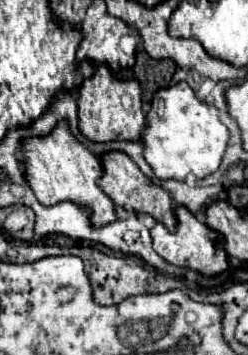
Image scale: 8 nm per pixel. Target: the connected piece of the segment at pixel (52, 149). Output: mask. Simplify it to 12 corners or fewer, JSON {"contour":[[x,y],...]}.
{"contour":[[60,121],[22,141],[26,183],[42,205],[92,209],[116,221],[96,185],[100,159]]}

